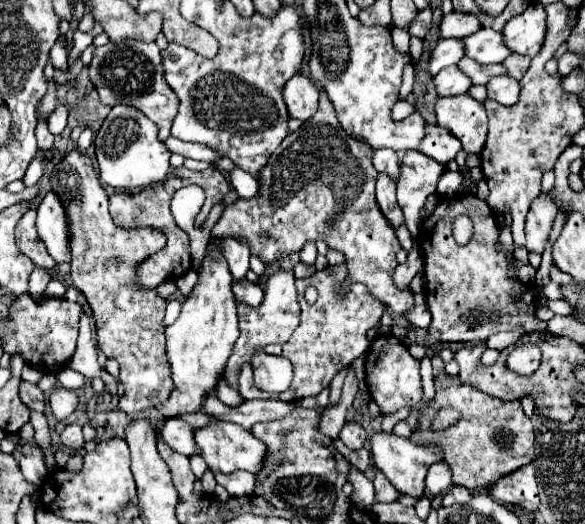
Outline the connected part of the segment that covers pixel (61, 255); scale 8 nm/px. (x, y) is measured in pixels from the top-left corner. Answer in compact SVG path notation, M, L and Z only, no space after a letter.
M49 191L39 209L37 209L37 231L49 251L49 255L61 265L71 263L71 245L69 245L69 229L67 229L67 213L59 195Z

